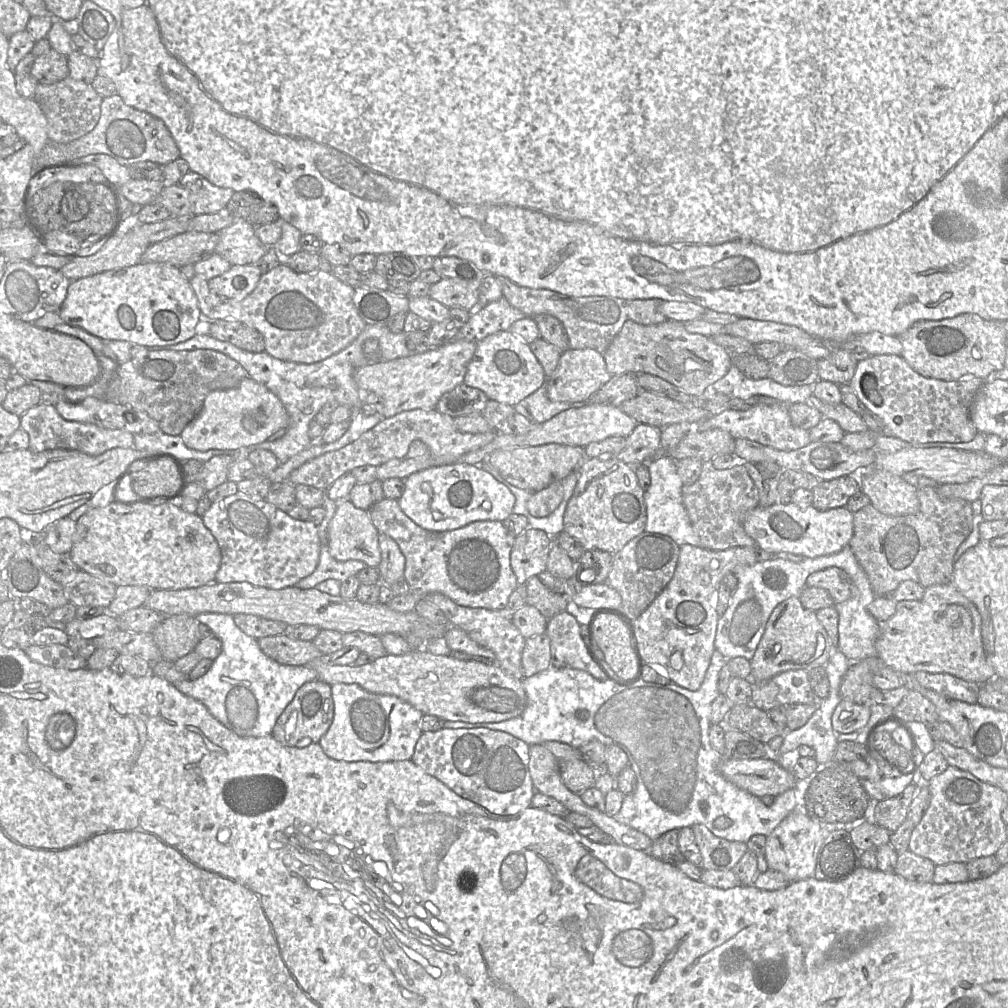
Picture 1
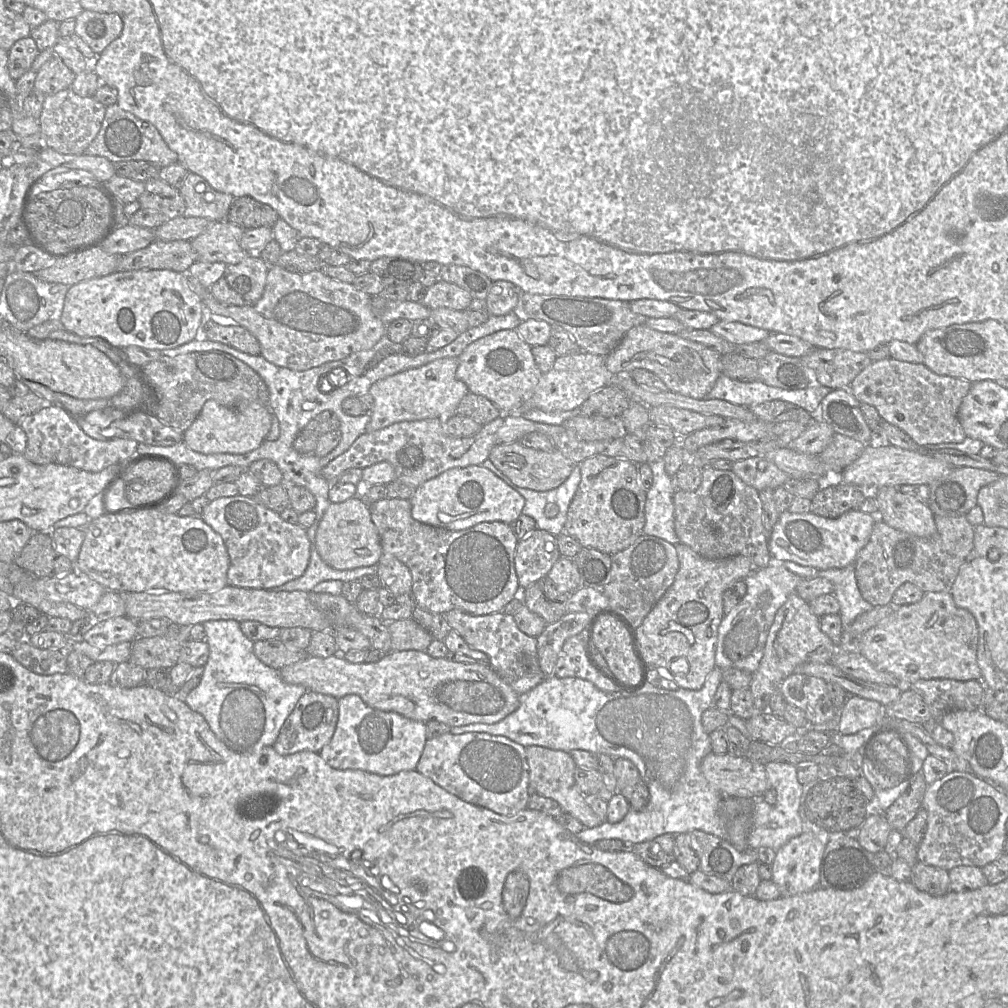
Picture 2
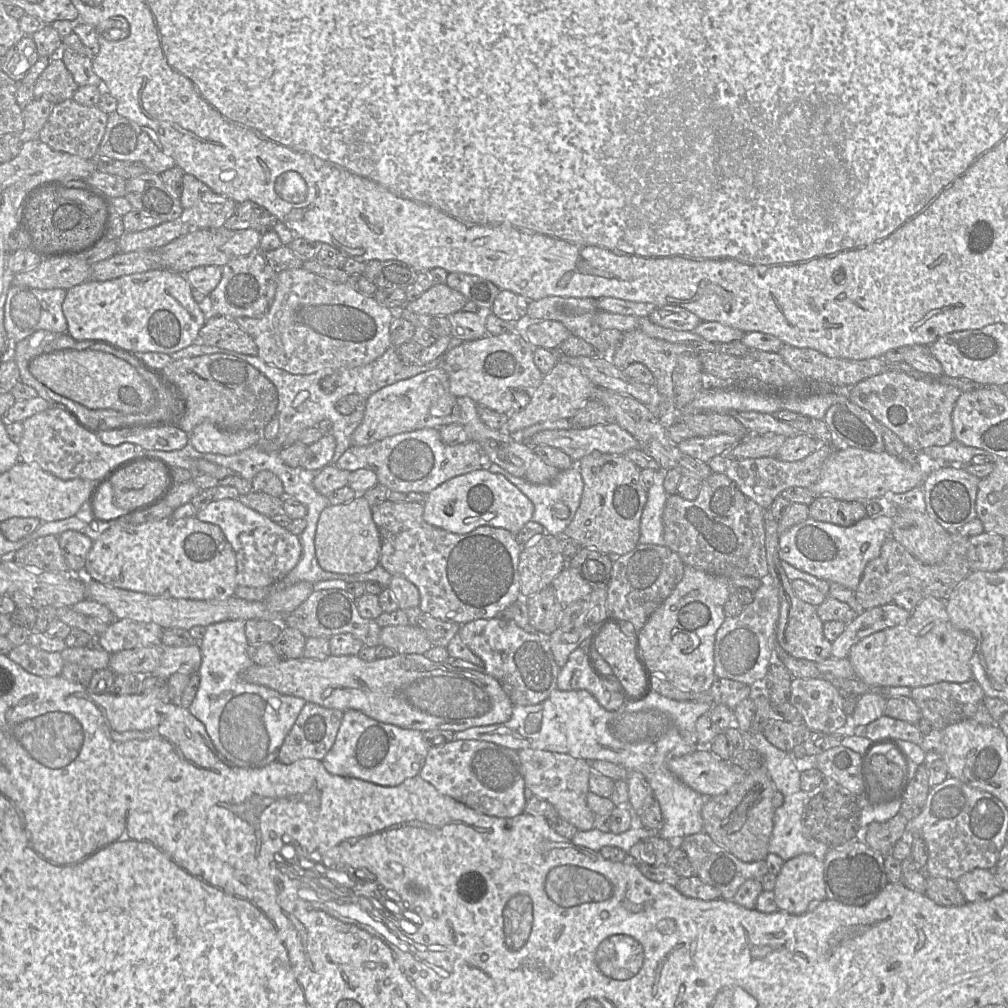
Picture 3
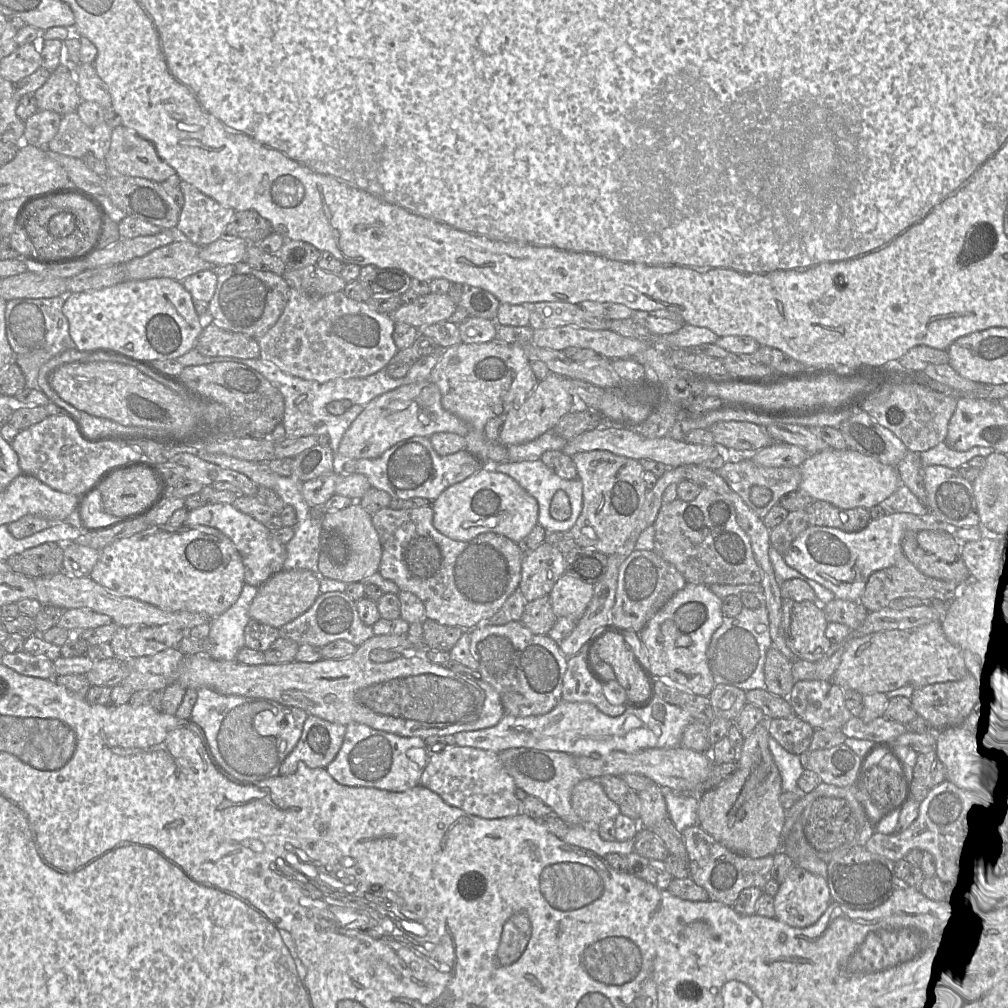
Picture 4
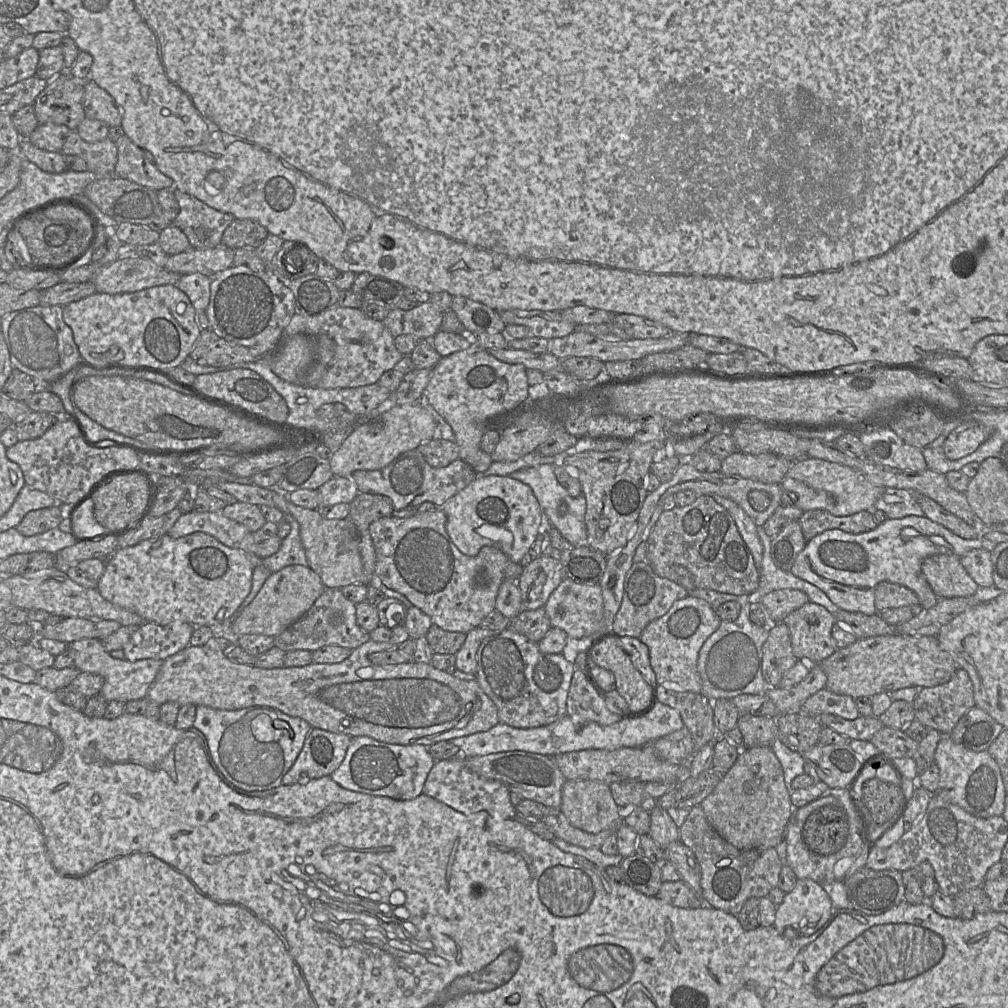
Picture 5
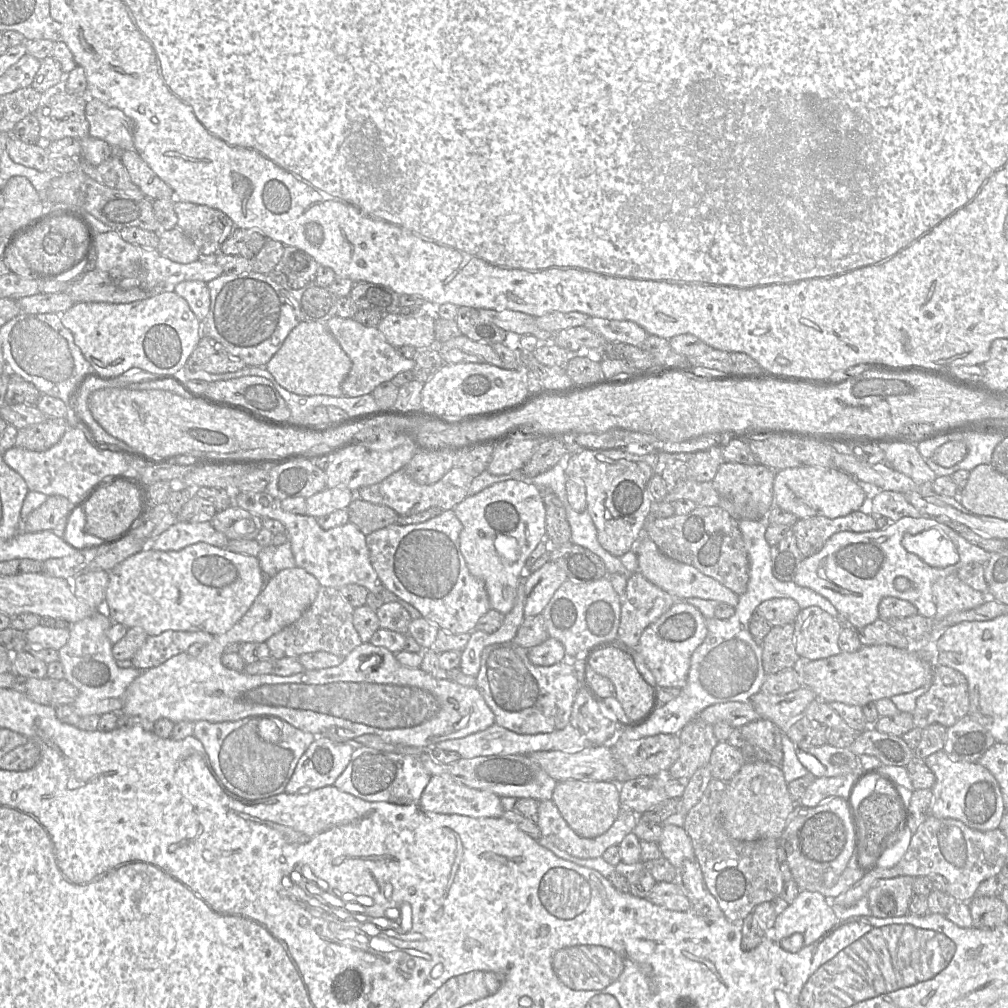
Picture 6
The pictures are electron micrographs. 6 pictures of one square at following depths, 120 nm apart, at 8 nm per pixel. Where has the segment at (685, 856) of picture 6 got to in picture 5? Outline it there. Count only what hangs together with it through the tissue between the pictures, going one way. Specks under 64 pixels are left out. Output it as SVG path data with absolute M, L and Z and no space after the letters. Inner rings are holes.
M648 799L647 810L650 814L650 830L648 835L662 849L680 840L679 828L669 816L667 810L657 804L656 800Z

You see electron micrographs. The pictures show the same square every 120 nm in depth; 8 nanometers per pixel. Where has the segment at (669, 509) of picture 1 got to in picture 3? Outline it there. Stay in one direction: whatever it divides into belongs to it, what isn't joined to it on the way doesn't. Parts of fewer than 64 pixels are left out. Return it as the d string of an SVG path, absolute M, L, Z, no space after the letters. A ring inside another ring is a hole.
M660 468L654 472L654 483L647 491L648 497L640 521L639 544L665 546L663 511L668 499L664 488L665 472Z

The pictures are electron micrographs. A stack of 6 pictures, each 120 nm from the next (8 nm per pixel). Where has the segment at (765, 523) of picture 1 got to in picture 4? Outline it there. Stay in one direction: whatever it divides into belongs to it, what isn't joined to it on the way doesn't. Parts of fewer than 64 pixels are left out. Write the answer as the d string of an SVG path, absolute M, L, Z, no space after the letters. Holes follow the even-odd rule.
M912 513L887 514L870 523L858 532L845 532L838 528L827 526L808 526L792 543L783 557L786 564L829 589L836 598L860 602L868 579L875 571L891 567L903 553L902 540L906 532L939 529L942 524L930 516L918 516Z

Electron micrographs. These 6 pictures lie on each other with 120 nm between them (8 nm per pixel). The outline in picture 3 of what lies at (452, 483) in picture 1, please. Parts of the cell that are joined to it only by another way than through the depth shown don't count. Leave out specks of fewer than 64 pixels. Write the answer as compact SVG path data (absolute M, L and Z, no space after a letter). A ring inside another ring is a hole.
M474 470L453 477L425 496L423 519L433 526L454 534L467 534L479 526L503 528L518 533L532 520L532 501L501 474Z

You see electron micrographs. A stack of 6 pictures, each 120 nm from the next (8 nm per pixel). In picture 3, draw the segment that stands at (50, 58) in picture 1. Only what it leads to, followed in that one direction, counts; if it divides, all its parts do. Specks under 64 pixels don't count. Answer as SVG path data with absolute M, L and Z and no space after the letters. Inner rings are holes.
M54 56L34 85L34 99L46 98L57 104L73 99L78 87L60 56Z

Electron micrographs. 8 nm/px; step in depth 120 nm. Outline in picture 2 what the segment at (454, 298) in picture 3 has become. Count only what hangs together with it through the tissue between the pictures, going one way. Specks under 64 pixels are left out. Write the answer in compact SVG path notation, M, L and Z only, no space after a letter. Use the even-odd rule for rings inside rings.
M438 279L435 284L427 288L421 303L430 309L445 307L465 311L469 309L472 299L469 292L460 286Z

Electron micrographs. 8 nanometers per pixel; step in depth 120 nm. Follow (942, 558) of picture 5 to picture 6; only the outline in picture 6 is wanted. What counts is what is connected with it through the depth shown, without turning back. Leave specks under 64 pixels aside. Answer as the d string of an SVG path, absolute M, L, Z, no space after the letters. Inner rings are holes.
M957 574L937 579L932 585L932 594L936 605L936 614L932 620L941 620L949 614L976 608L988 599L964 584Z

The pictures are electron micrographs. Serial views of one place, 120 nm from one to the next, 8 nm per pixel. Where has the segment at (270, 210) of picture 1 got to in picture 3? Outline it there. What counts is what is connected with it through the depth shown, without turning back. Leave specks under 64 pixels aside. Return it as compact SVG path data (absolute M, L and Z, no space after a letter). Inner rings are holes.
M252 202L237 203L233 213L224 223L224 228L236 232L252 229L261 234L273 230L278 219L264 207Z

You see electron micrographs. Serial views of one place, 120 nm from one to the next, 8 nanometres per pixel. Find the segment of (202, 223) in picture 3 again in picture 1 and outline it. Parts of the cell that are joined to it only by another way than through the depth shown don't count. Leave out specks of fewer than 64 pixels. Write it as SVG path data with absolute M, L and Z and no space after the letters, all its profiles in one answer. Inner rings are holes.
M190 170L178 184L189 192L192 215L213 214L226 208L234 193L232 189L218 187Z

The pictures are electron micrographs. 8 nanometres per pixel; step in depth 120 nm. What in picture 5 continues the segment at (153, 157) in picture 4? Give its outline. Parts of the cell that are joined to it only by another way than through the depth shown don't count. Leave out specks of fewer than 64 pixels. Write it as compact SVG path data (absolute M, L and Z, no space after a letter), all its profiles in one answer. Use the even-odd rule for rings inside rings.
M125 135L115 143L118 157L114 174L117 177L156 191L163 188L174 189L174 181L161 173L150 155L134 144L129 137Z

